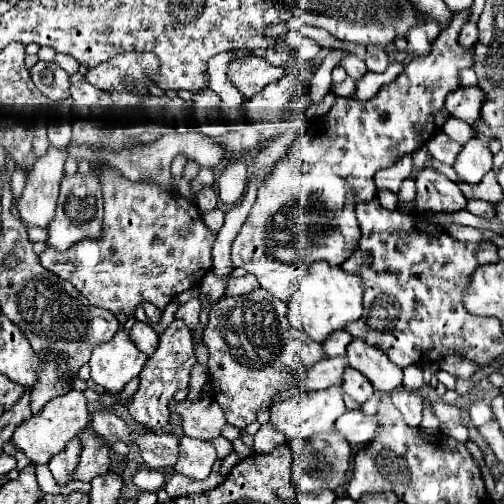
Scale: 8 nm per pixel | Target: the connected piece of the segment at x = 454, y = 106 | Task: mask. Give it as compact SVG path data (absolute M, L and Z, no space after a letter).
M469 86L469 88L457 88L455 92L451 92L445 106L455 118L465 120L467 124L473 124L477 118L481 118L483 102L485 102L485 92L477 86Z

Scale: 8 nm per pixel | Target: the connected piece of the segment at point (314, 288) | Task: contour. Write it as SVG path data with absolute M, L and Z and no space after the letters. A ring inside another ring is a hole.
M323 260L313 262L299 284L299 292L287 304L287 318L293 328L303 330L311 340L323 342L331 332L341 330L347 322L361 318L363 290L365 286L359 276L347 274L343 268L333 268Z

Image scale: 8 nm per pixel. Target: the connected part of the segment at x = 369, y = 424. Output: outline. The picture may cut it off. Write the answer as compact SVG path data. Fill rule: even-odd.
M347 410L341 418L335 422L335 430L353 446L361 448L367 444L375 432L379 430L377 416L365 416L361 410Z

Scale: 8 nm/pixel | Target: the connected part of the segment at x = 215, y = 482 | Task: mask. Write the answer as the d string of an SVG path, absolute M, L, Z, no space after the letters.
M211 472L209 478L205 478L205 480L191 480L191 478L183 476L183 474L173 474L173 476L165 482L163 490L165 490L171 498L175 498L175 496L185 496L185 494L199 494L199 492L203 494L203 492L209 492L209 490L217 488L223 480L225 480L225 474L221 474L221 472Z

